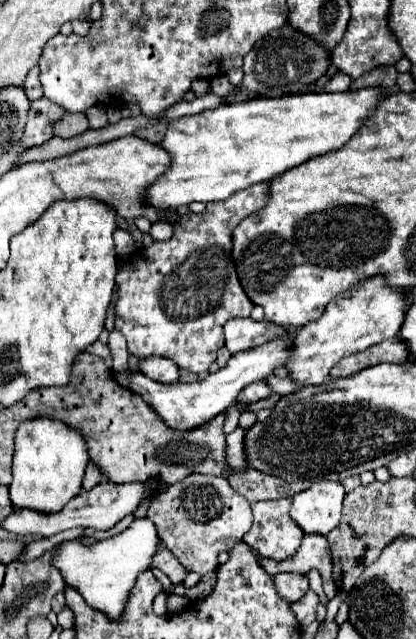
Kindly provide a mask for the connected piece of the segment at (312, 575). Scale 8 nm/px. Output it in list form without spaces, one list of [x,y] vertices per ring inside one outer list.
[[[310,571],[310,573],[306,573],[305,575],[308,581],[310,581],[310,587],[318,593],[320,601],[322,601],[322,603],[328,603],[328,597],[326,597],[324,591],[322,591],[322,579],[320,579],[320,575],[318,575],[316,571]]]

